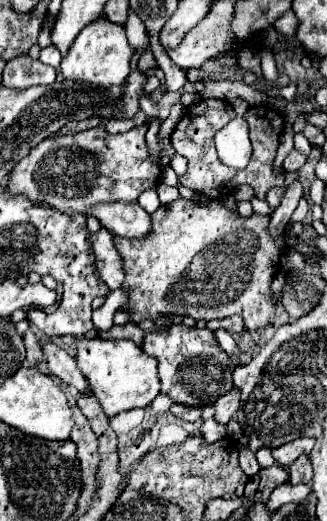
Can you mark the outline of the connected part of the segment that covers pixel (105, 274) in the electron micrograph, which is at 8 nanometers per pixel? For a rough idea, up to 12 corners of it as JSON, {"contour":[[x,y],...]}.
{"contour":[[100,228],[90,236],[96,270],[110,290],[126,274],[114,234]]}

